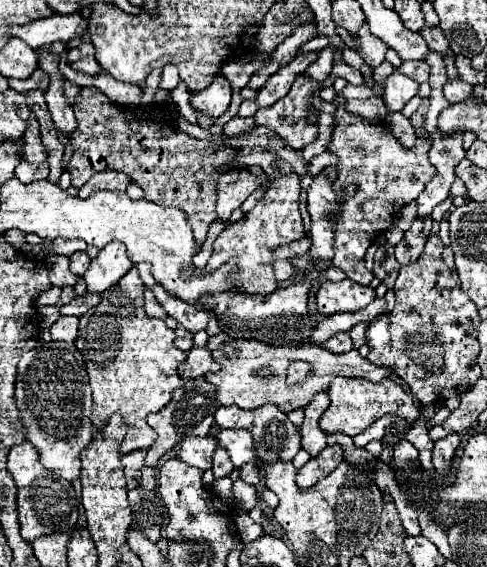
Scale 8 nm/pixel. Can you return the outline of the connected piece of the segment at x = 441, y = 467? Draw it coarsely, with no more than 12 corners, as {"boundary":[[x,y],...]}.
{"boundary":[[460,436],[434,444],[432,462],[440,476],[450,472]]}

